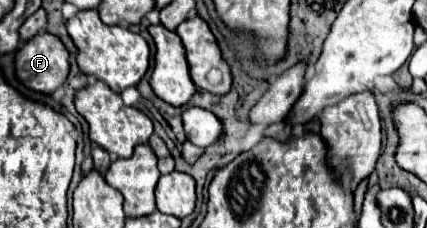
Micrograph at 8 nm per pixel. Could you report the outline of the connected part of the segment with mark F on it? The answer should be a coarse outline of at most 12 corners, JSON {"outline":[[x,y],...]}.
{"outline":[[42,31],[16,55],[18,79],[54,93],[68,77],[70,51]]}

